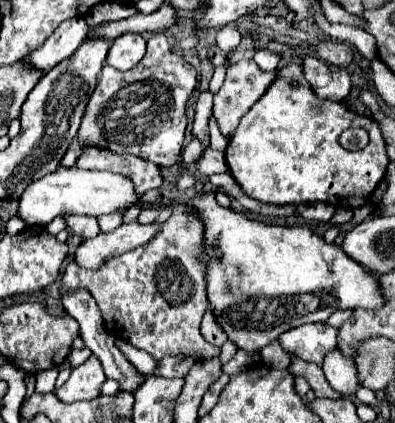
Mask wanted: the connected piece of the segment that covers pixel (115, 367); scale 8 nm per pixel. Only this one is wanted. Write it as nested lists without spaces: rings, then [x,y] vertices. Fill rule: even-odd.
[[[84,287],[66,291],[66,293],[62,295],[62,305],[64,305],[64,309],[80,323],[80,331],[82,331],[80,337],[84,339],[86,347],[100,359],[100,363],[102,363],[102,367],[104,367],[104,371],[106,371],[106,377],[108,377],[108,379],[116,379],[116,381],[120,383],[120,389],[122,389],[122,391],[130,391],[130,393],[132,393],[132,391],[142,383],[144,377],[138,375],[138,371],[130,365],[130,361],[124,357],[124,353],[116,347],[114,335],[106,331],[104,319],[102,319],[102,315],[100,315],[98,305],[96,305],[96,301],[92,299],[90,291],[84,289]]]

